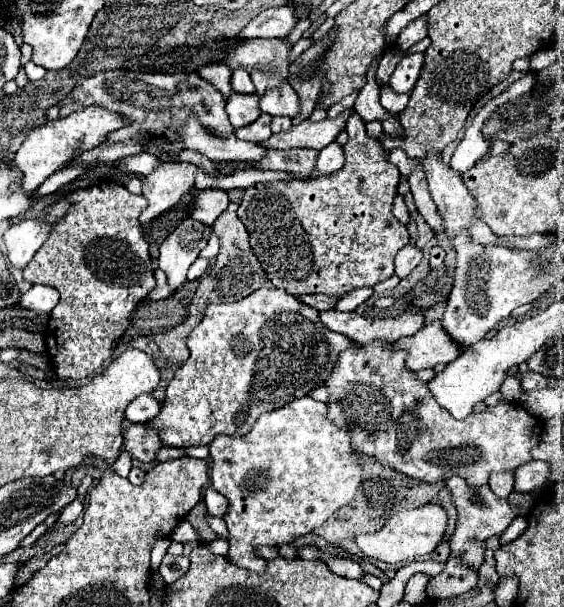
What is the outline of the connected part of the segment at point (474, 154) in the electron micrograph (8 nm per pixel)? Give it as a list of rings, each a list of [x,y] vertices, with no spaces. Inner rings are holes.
[[[491,100],[487,102],[473,118],[471,126],[465,130],[465,138],[459,142],[459,146],[455,148],[453,152],[453,158],[451,158],[451,168],[457,170],[459,174],[465,174],[479,158],[483,158],[489,150],[487,142],[483,140],[481,136],[481,126],[489,114],[489,108],[497,108],[499,102],[497,100]]]

